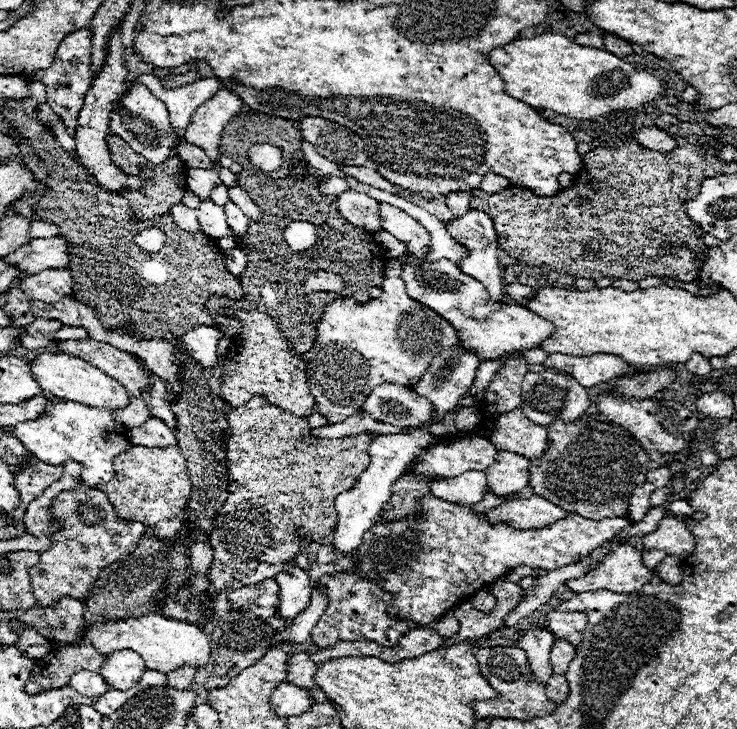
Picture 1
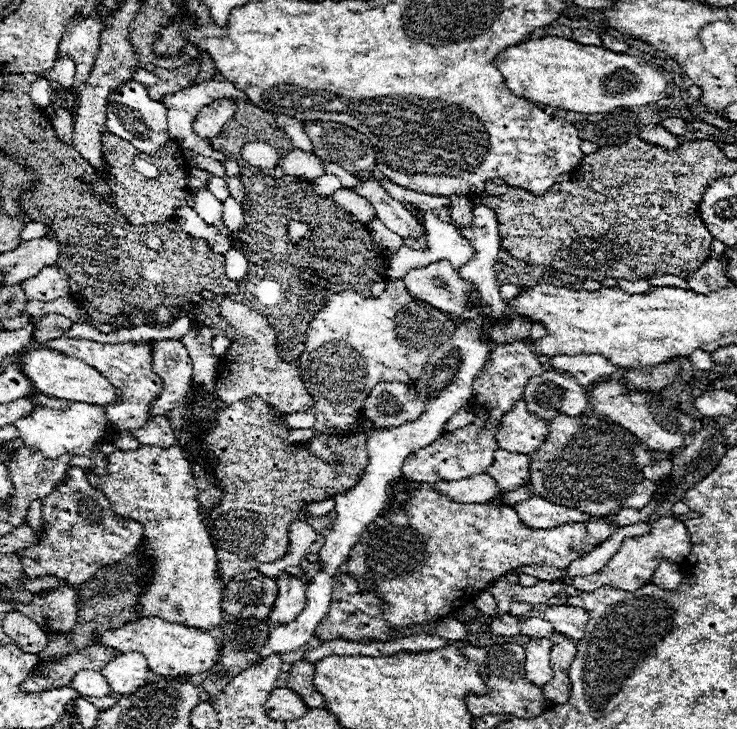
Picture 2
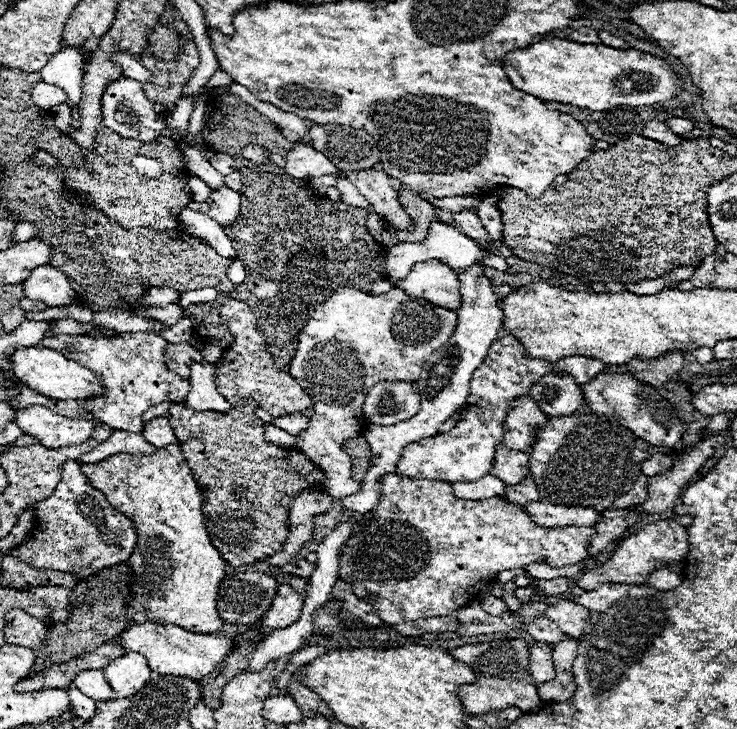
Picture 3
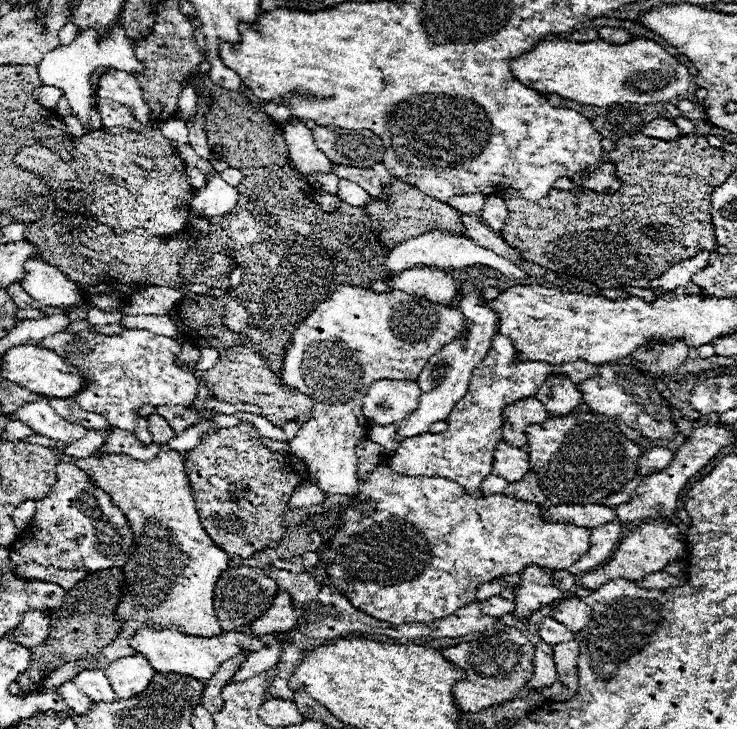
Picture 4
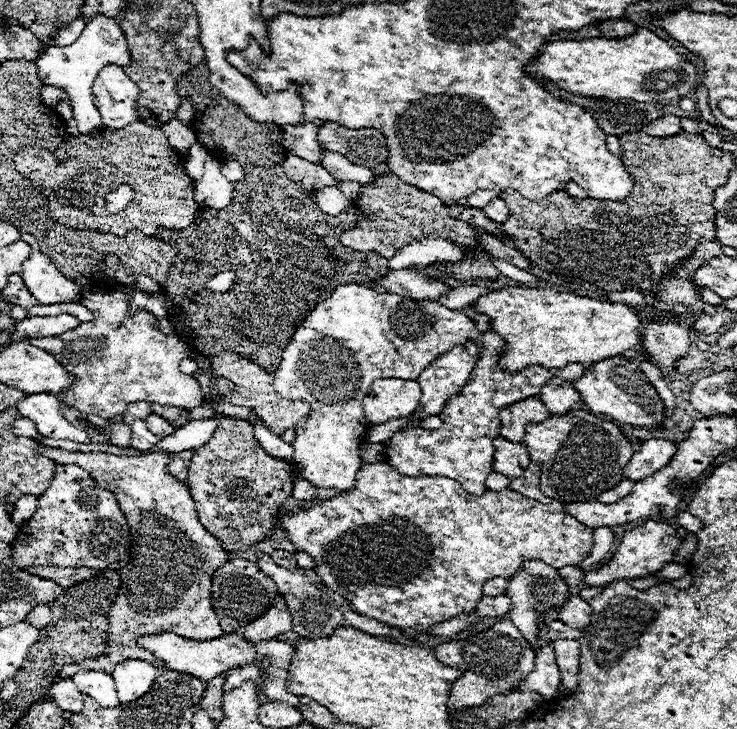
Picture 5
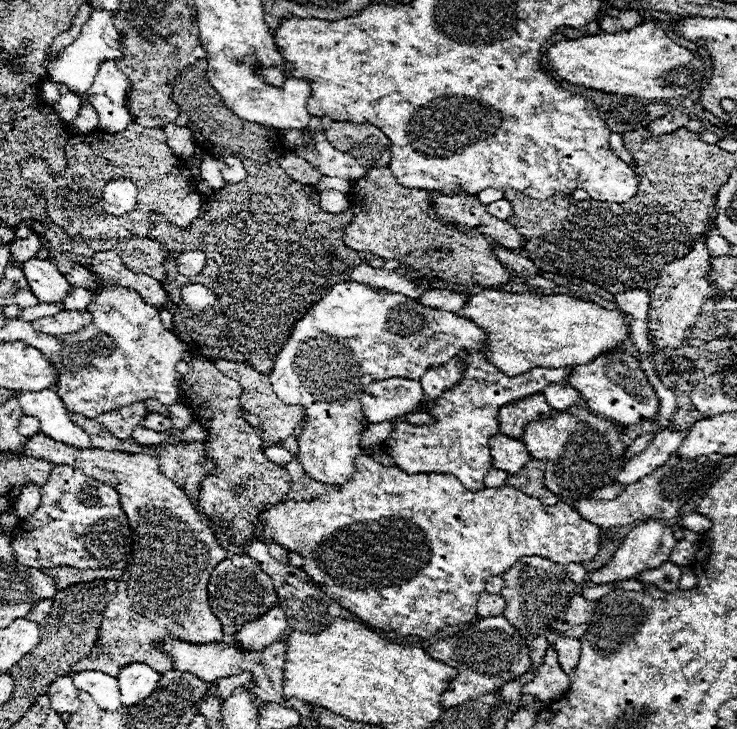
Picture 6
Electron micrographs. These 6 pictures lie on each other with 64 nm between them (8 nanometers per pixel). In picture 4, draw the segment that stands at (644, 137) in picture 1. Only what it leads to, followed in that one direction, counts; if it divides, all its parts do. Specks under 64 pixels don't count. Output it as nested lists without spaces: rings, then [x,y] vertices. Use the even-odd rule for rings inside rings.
[[[660,118],[660,120],[652,120],[644,126],[642,130],[644,136],[652,136],[652,138],[658,138],[658,140],[678,140],[682,134],[680,130],[672,124],[672,120],[666,120],[666,118]]]

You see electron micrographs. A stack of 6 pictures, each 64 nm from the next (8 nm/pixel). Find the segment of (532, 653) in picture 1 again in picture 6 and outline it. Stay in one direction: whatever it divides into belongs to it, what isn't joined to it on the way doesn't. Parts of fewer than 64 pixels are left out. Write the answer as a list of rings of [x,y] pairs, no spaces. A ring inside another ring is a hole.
[[[548,648],[542,658],[540,670],[528,684],[524,684],[522,692],[538,696],[538,700],[542,702],[558,702],[564,698],[568,688],[570,688],[570,678],[562,672],[556,652]]]

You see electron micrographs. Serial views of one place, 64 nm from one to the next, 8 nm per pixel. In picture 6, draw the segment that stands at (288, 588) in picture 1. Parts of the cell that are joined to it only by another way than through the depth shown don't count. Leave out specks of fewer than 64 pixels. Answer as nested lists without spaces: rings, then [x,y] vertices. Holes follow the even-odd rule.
[[[276,606],[272,608],[272,612],[268,612],[268,616],[262,616],[252,624],[244,624],[244,628],[240,628],[240,632],[234,634],[234,640],[242,644],[242,648],[246,650],[260,650],[270,642],[280,640],[280,636],[286,630],[288,630],[286,614],[280,606]]]

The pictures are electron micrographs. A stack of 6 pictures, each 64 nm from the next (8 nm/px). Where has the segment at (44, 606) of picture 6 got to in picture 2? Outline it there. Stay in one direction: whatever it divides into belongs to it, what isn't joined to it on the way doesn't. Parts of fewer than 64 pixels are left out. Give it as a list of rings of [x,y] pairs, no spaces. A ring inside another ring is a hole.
[[[8,612],[4,618],[4,632],[12,638],[12,642],[18,648],[24,648],[24,652],[38,654],[48,646],[48,636],[44,630],[26,618],[22,612]]]

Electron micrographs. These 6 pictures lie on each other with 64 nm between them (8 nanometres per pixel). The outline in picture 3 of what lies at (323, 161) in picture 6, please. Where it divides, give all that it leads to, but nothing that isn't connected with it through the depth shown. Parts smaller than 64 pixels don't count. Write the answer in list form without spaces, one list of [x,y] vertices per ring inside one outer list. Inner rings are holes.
[[[378,170],[346,172],[348,180],[358,188],[358,192],[370,202],[372,210],[380,214],[394,228],[412,228],[412,220],[398,202],[396,190],[390,186],[390,178]]]

